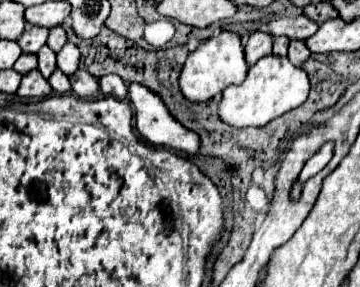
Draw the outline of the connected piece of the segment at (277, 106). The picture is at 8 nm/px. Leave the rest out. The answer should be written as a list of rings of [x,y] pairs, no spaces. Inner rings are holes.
[[[276,54],[260,58],[254,66],[250,66],[246,80],[240,86],[228,86],[222,92],[222,100],[218,106],[218,114],[224,122],[234,128],[244,126],[264,126],[270,120],[282,116],[288,110],[300,106],[310,92],[310,78],[304,74],[304,68],[294,66],[288,56],[276,58]]]

